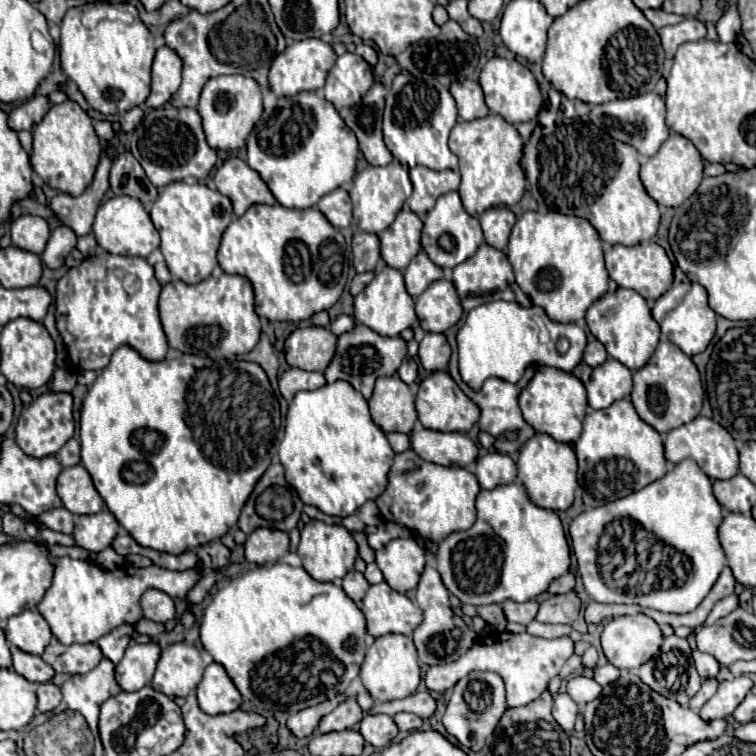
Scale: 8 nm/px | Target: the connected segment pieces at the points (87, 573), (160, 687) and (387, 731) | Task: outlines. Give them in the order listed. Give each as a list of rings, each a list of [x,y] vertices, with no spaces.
[[[70,557],[54,559],[54,581],[46,591],[44,599],[38,603],[38,611],[50,623],[52,635],[64,643],[96,643],[102,635],[116,629],[122,623],[138,623],[142,615],[140,597],[148,587],[156,587],[170,597],[184,599],[188,591],[202,577],[202,565],[196,565],[186,571],[170,571],[158,565],[150,567],[132,567],[124,565],[114,571],[100,569],[92,561],[76,561]]]
[[[176,643],[162,651],[152,687],[168,697],[186,697],[196,689],[203,673],[200,651],[194,645]]]
[[[364,715],[360,721],[360,733],[366,743],[380,749],[398,735],[398,727],[390,715]]]

